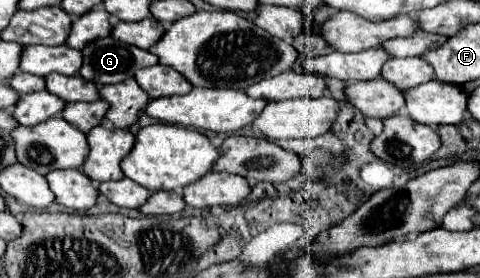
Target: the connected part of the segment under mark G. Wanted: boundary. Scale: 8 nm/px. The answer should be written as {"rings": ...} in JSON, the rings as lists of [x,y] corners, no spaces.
{"rings":[[[105,37],[105,39],[97,39],[95,43],[89,43],[83,49],[83,67],[79,75],[87,81],[109,85],[109,83],[121,83],[123,79],[133,77],[135,69],[139,67],[151,67],[151,65],[133,65],[133,63],[157,65],[159,59],[155,59],[151,51]]]}

